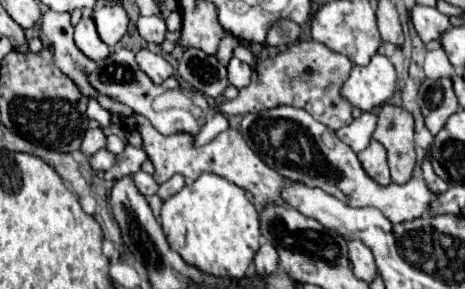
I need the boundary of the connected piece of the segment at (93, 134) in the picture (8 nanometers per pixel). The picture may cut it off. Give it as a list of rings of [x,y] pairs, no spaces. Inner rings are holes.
[[[89,128],[88,131],[86,131],[86,135],[84,135],[84,139],[82,139],[81,151],[82,153],[86,153],[86,155],[94,155],[94,153],[96,153],[98,149],[102,149],[104,145],[106,145],[106,135],[104,135],[104,131],[100,128]]]

